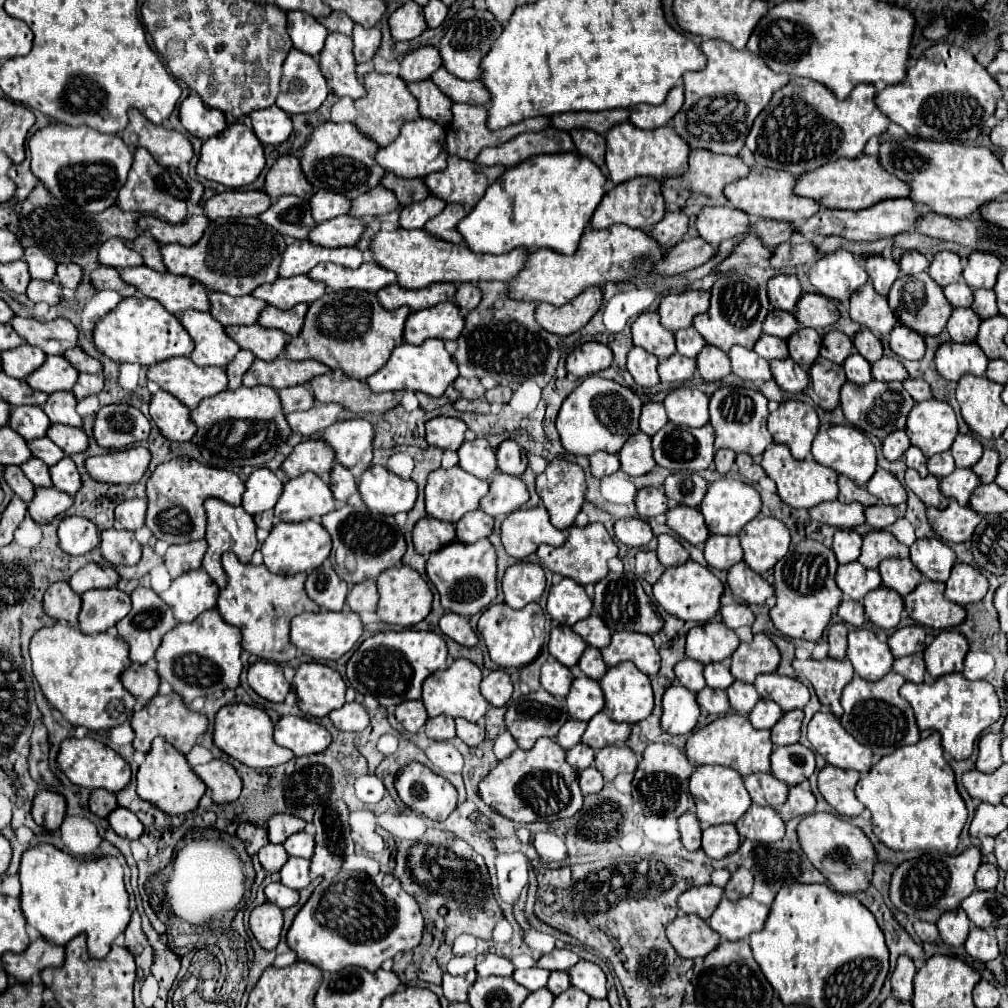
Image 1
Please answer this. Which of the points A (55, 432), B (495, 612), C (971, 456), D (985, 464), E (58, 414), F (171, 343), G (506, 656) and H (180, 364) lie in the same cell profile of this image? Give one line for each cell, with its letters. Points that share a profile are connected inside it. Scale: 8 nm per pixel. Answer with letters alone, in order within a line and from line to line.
A
B G
C
D
E
F
H

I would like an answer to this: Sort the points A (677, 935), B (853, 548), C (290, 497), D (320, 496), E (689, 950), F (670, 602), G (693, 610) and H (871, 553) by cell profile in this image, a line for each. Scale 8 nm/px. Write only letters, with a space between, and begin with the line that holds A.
A E
B
C D
F G
H

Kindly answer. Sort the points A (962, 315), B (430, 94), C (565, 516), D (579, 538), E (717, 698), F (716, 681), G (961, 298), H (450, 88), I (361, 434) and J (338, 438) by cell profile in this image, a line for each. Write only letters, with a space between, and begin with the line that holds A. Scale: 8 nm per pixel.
A
B
C
D
E
F
G
H
I J

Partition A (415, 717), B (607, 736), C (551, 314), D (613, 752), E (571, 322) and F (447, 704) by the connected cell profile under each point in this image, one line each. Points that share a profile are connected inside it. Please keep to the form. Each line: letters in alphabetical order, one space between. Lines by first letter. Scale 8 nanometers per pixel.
A
B
C E
D
F

